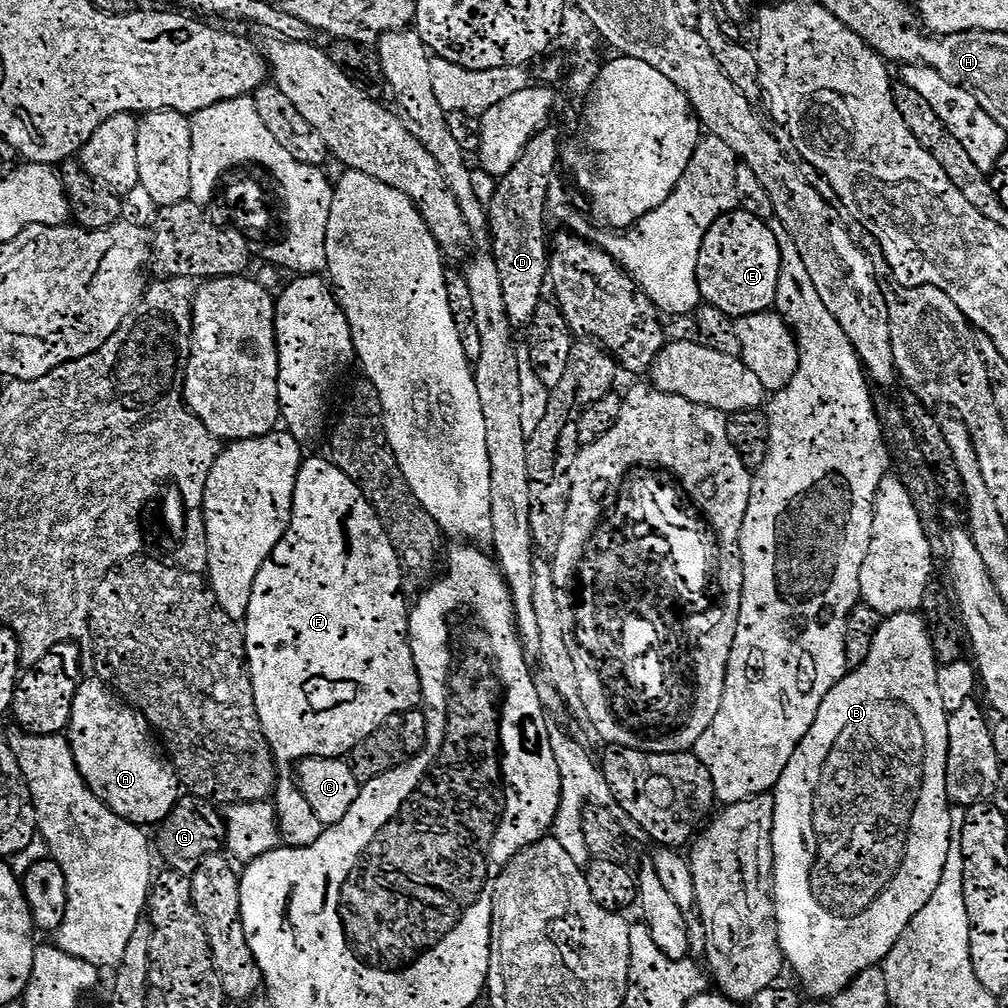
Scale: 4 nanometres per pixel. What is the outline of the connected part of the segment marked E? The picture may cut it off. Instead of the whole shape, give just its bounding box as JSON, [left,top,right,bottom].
[698,210,780,318]

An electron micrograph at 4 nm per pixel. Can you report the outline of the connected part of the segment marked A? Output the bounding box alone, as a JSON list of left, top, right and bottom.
[66,678,177,826]

